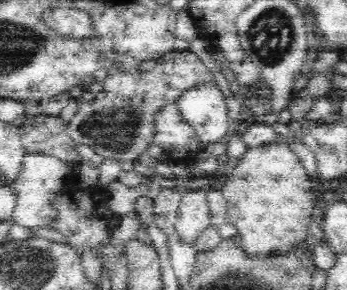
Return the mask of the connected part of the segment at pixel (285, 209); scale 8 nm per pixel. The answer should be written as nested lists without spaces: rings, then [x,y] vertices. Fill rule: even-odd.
[[[280,136],[277,141],[267,145],[248,147],[240,155],[237,166],[226,172],[224,182],[218,188],[226,201],[228,223],[235,223],[237,233],[241,236],[242,249],[249,255],[267,257],[271,254],[287,253],[299,249],[297,243],[304,242],[309,235],[314,195],[311,193],[312,181],[305,171],[306,168],[301,165],[300,157],[295,152],[294,142]]]

